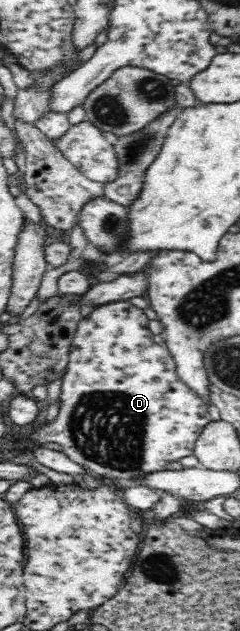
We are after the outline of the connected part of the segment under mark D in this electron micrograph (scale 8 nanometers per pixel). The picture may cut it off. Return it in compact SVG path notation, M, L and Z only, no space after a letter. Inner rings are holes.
M129 300L114 301L105 305L95 307L86 317L82 317L77 324L75 335L72 339L69 351L69 361L62 376L60 408L56 419L53 422L46 422L45 425L37 427L37 431L28 435L31 442L42 446L45 443L58 443L62 447L62 452L68 455L75 463L83 465L84 469L95 477L110 482L127 483L129 479L135 477L145 477L147 473L157 473L157 471L167 471L165 465L179 461L181 457L193 455L197 439L202 434L203 428L212 420L205 405L205 400L197 393L193 392L175 372L175 363L169 349L162 344L153 341L153 333L149 329L149 318L143 309L131 304Z

